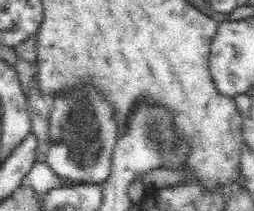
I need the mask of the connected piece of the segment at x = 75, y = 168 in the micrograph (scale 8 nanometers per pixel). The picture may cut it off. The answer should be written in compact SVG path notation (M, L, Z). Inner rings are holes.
M78 79L74 85L58 89L50 97L49 141L51 148L48 163L54 176L60 177L62 183L71 183L71 186L72 183L104 184L111 173L111 161L118 138L122 135L124 119L119 118L119 113L108 101L105 91L97 87L91 79Z

